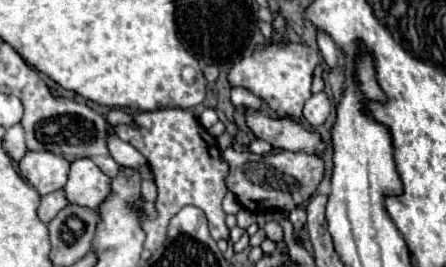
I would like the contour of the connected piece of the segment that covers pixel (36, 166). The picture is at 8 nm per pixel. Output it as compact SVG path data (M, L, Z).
M26 152L20 160L20 174L26 178L40 196L62 190L68 180L70 162L52 152Z

